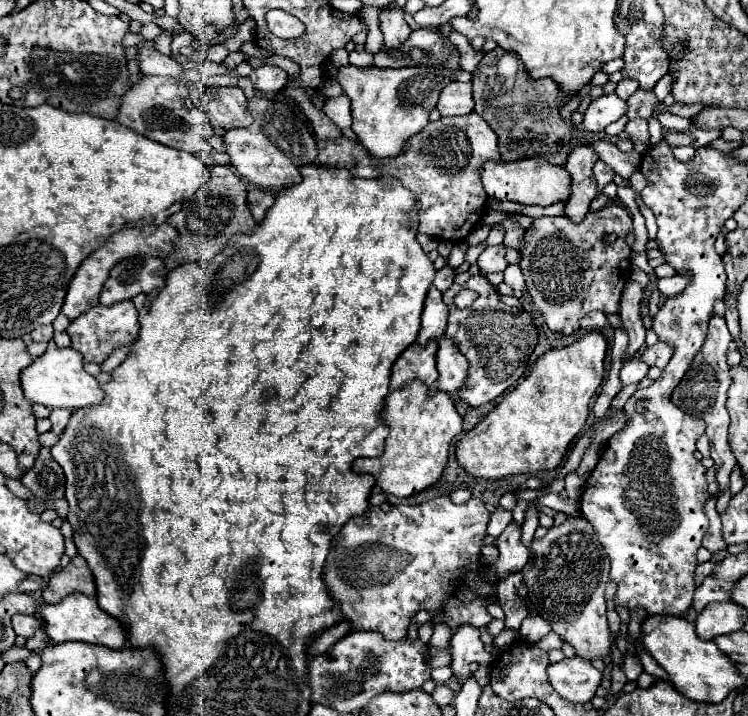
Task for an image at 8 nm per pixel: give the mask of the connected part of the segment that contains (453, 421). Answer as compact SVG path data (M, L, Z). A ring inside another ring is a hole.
M413 380L387 394L381 416L391 428L385 452L379 458L357 458L353 462L353 472L367 472L375 476L377 486L381 486L385 494L397 498L407 498L433 486L447 466L451 440L461 434L461 416L455 410L453 398L441 390L431 394L423 382Z

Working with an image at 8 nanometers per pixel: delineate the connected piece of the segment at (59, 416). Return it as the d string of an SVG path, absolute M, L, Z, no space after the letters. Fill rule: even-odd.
M63 408L53 410L51 416L49 416L49 420L53 422L53 428L51 428L51 430L53 430L55 434L61 434L61 432L67 428L67 424L69 424L71 414L73 414L73 410L63 410Z

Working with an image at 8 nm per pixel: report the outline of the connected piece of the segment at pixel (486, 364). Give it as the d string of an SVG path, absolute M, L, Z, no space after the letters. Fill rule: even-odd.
M481 274L471 276L465 282L465 288L471 288L479 294L479 298L473 302L471 308L465 308L465 310L455 308L453 296L461 288L463 286L453 284L447 292L443 292L443 300L449 306L449 324L447 324L445 334L455 340L459 350L471 362L469 370L467 370L467 380L465 380L463 388L459 390L459 398L465 404L477 408L477 406L483 406L483 404L495 400L497 396L501 396L505 390L509 390L511 386L515 386L519 382L519 378L527 370L527 360L537 344L537 328L535 328L529 312L501 304L497 290ZM493 388L497 390L495 398L493 398Z

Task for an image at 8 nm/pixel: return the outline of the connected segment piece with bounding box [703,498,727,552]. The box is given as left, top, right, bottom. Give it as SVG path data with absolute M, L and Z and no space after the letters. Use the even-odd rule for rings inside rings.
M711 498L707 502L707 516L709 516L709 530L703 538L703 546L711 552L719 552L719 550L727 550L727 542L723 540L723 530L721 530L721 518L715 510L715 498Z

